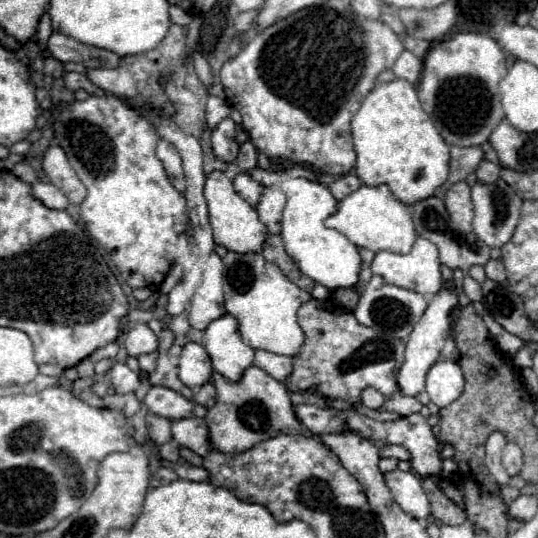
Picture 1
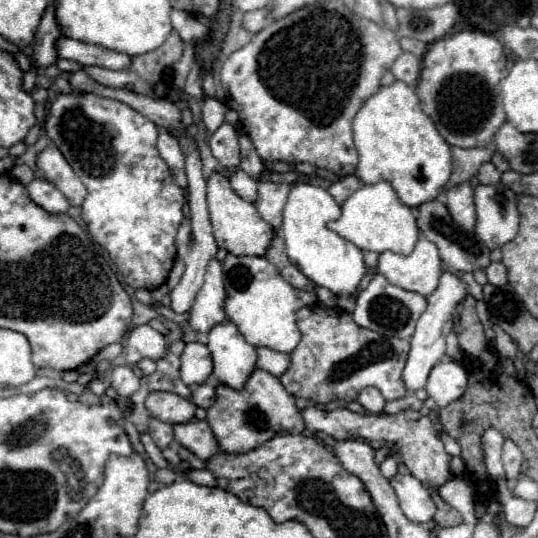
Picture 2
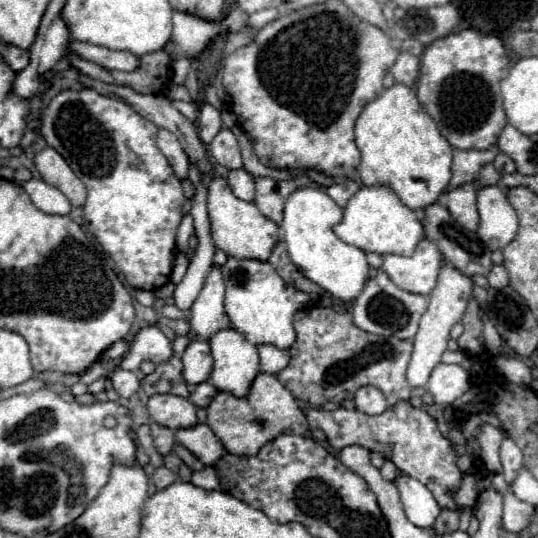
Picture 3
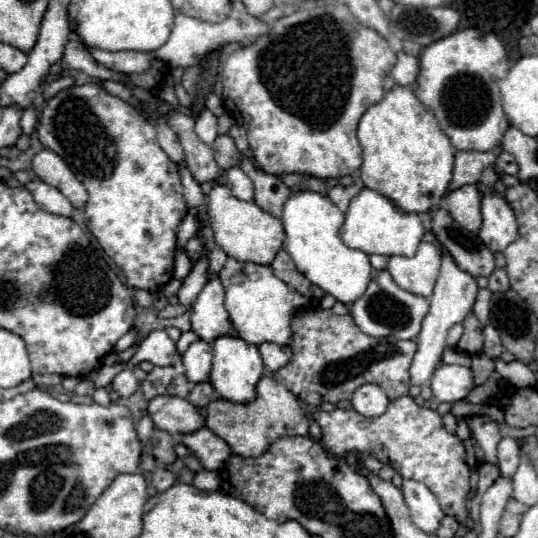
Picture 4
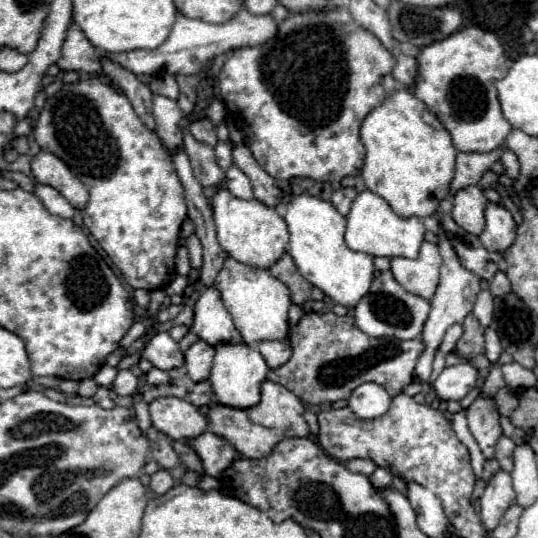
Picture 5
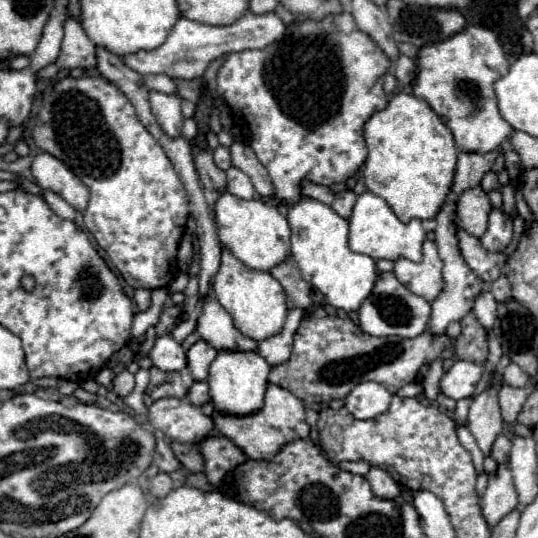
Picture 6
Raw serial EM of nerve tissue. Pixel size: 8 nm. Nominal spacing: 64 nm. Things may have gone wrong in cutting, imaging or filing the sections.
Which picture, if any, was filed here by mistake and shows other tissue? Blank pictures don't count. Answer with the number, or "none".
none

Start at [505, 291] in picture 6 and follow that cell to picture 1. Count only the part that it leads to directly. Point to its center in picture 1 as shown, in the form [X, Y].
[495, 270]

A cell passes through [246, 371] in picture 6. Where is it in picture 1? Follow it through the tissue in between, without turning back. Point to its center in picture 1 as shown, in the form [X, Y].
[230, 356]

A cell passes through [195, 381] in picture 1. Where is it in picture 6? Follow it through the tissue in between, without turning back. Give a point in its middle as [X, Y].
[201, 356]

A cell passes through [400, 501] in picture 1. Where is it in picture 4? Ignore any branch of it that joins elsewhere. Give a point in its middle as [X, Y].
[426, 513]

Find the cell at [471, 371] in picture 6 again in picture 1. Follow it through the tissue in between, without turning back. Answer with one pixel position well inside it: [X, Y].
[445, 382]

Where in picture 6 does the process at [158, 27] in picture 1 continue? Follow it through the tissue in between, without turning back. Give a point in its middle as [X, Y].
[128, 11]

